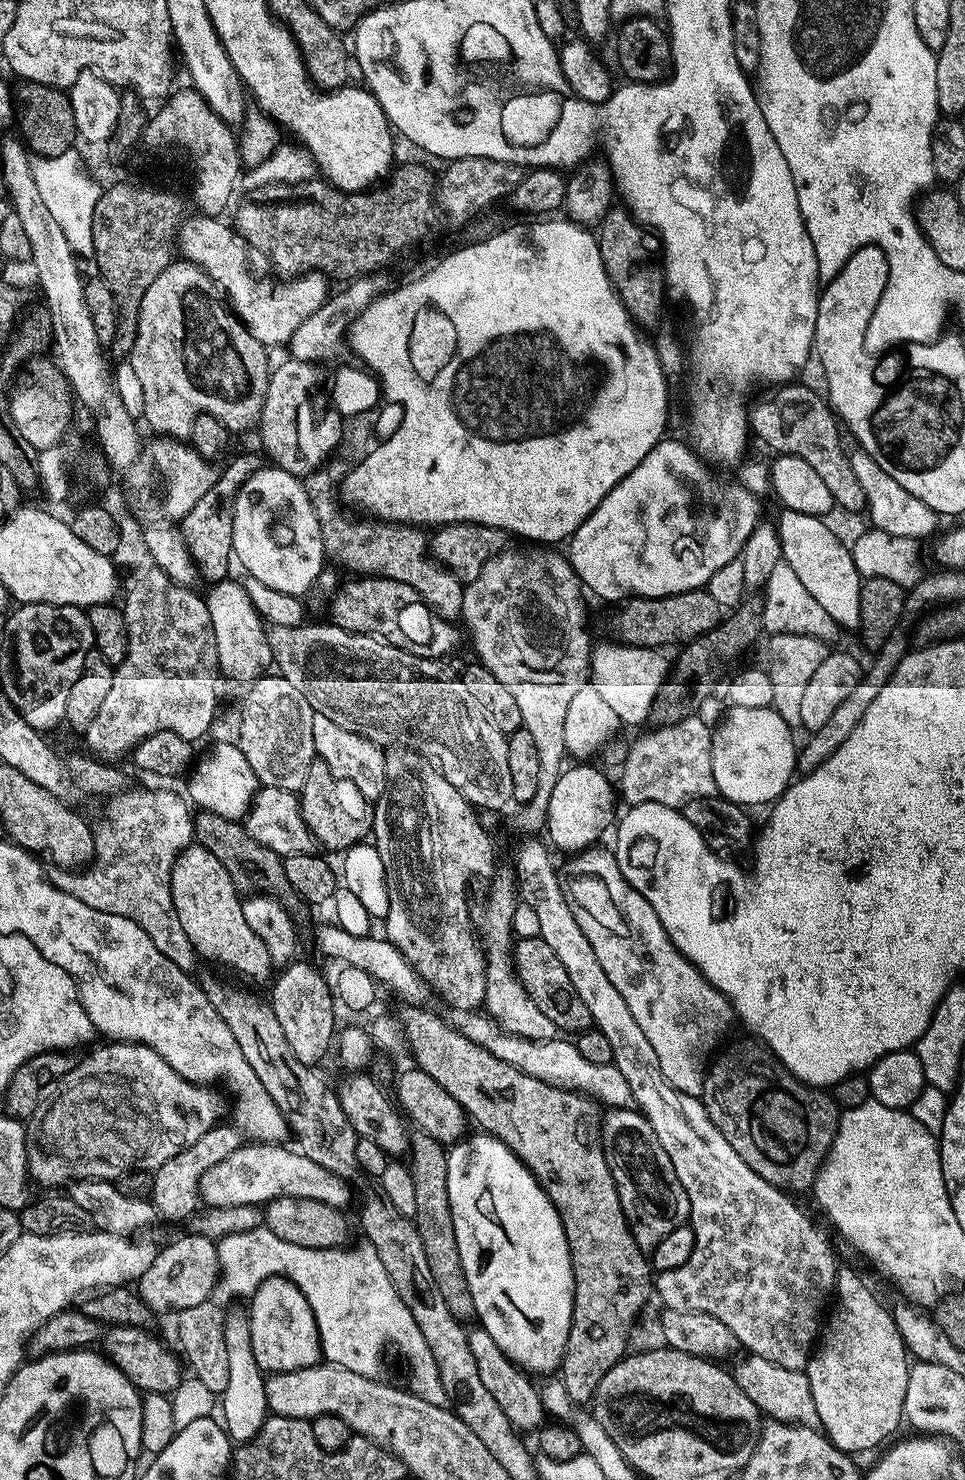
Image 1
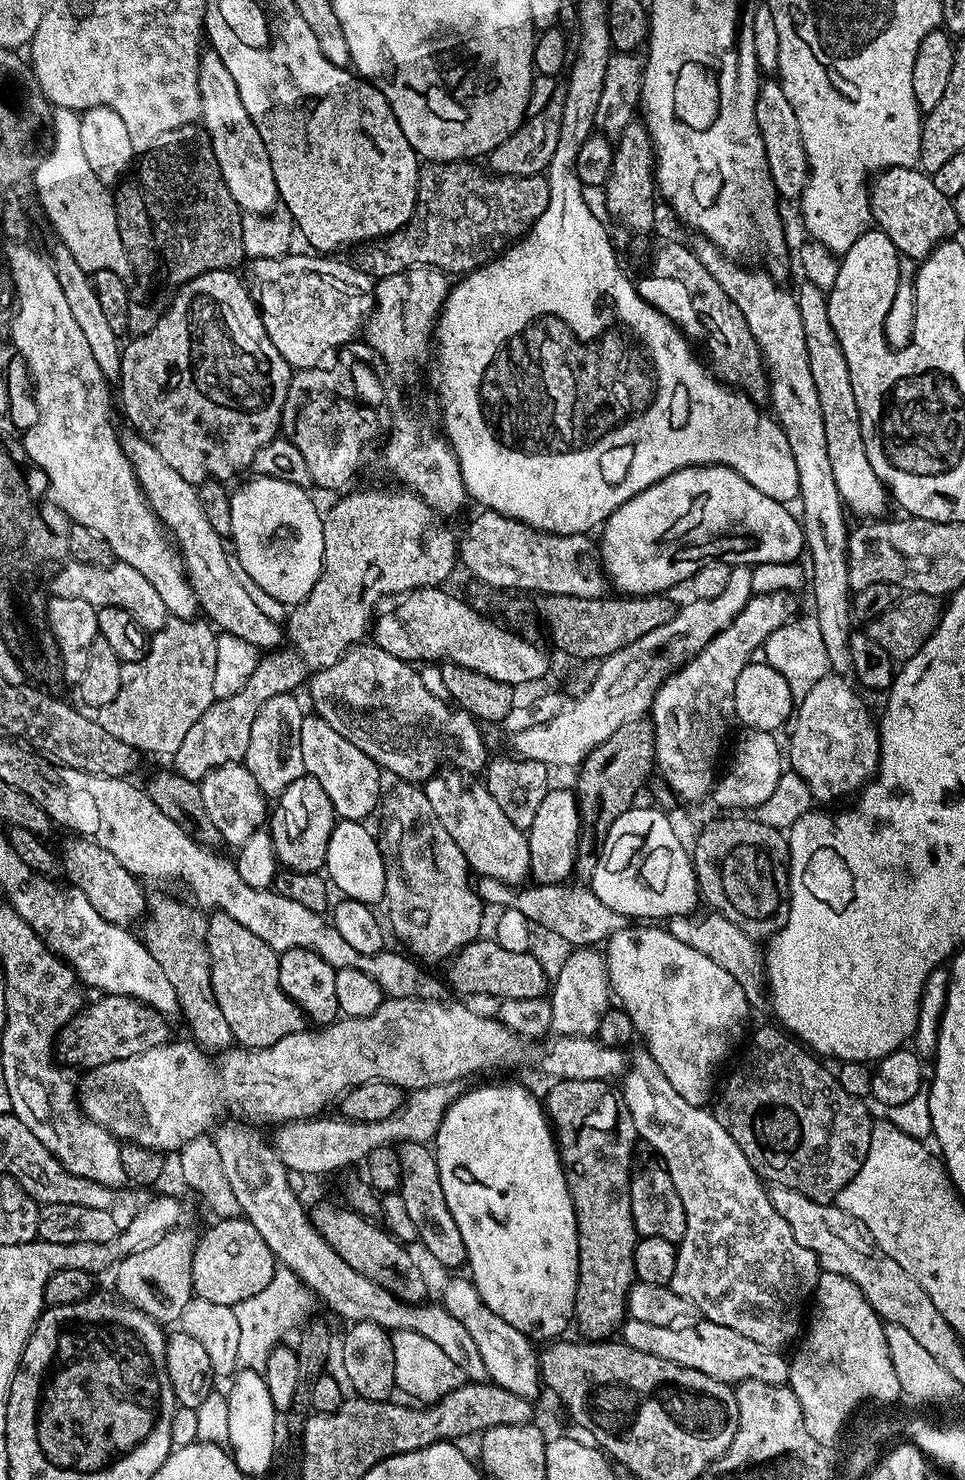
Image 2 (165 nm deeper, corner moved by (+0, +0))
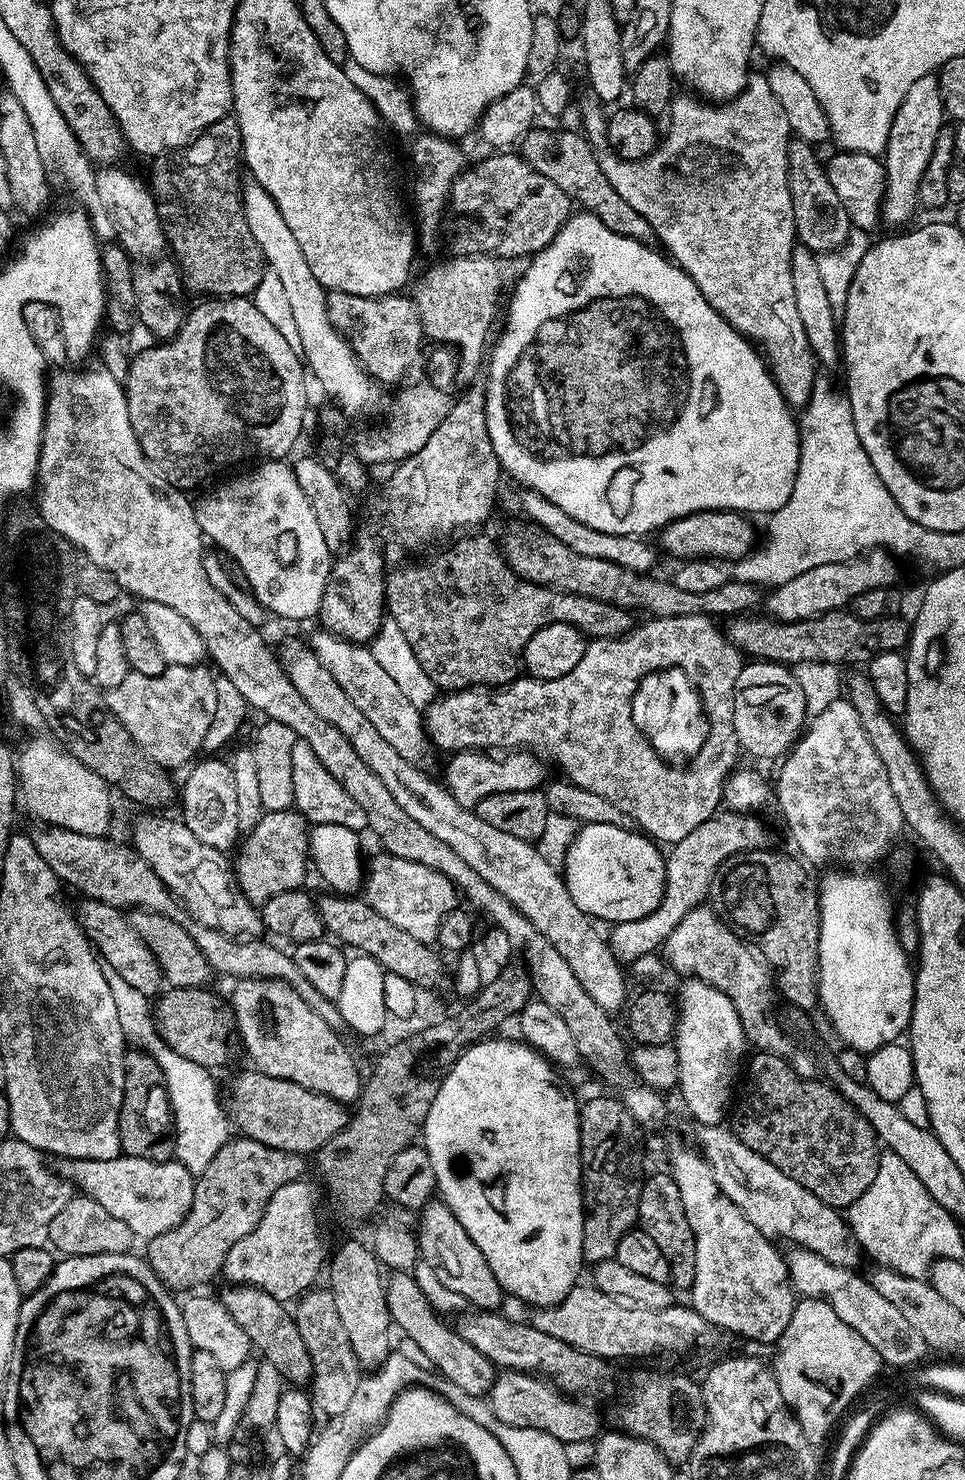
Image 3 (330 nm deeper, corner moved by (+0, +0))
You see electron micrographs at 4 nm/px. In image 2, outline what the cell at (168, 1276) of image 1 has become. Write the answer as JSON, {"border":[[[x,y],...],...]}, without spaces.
{"border":[[[232,1217],[229,1220],[217,1219],[199,1235],[194,1250],[192,1263],[192,1291],[198,1298],[206,1298],[206,1302],[218,1302],[221,1306],[233,1306],[261,1293],[274,1278],[278,1261],[276,1255],[266,1246],[266,1238],[258,1234],[258,1230],[246,1219]]]}

